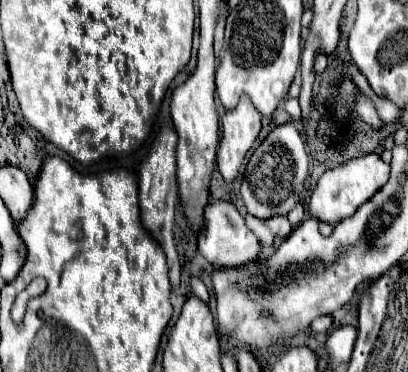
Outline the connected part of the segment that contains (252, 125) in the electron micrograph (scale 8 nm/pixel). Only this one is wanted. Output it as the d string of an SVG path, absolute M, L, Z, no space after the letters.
M242 97L240 103L226 111L222 117L222 139L218 149L218 169L222 177L230 183L238 175L244 155L250 151L262 129L262 115L258 109Z

